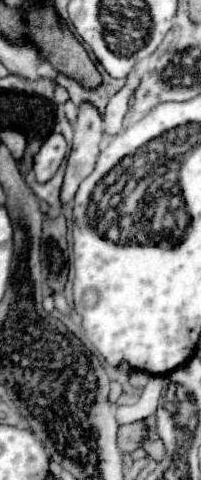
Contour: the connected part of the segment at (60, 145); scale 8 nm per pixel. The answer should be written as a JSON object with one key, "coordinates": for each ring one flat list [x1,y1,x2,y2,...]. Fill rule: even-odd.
{"coordinates":[[53,132,43,141,39,153,35,155,35,165,33,165,39,183,45,183,55,175,68,151,68,144,61,133]]}

